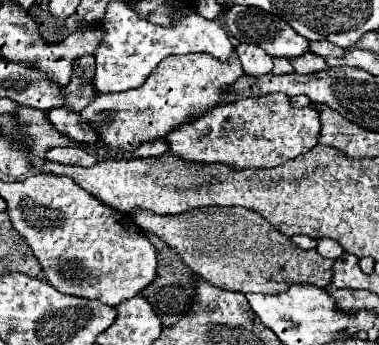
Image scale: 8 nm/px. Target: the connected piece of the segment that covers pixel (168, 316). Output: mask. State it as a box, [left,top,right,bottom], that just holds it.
[141,232,195,326]

